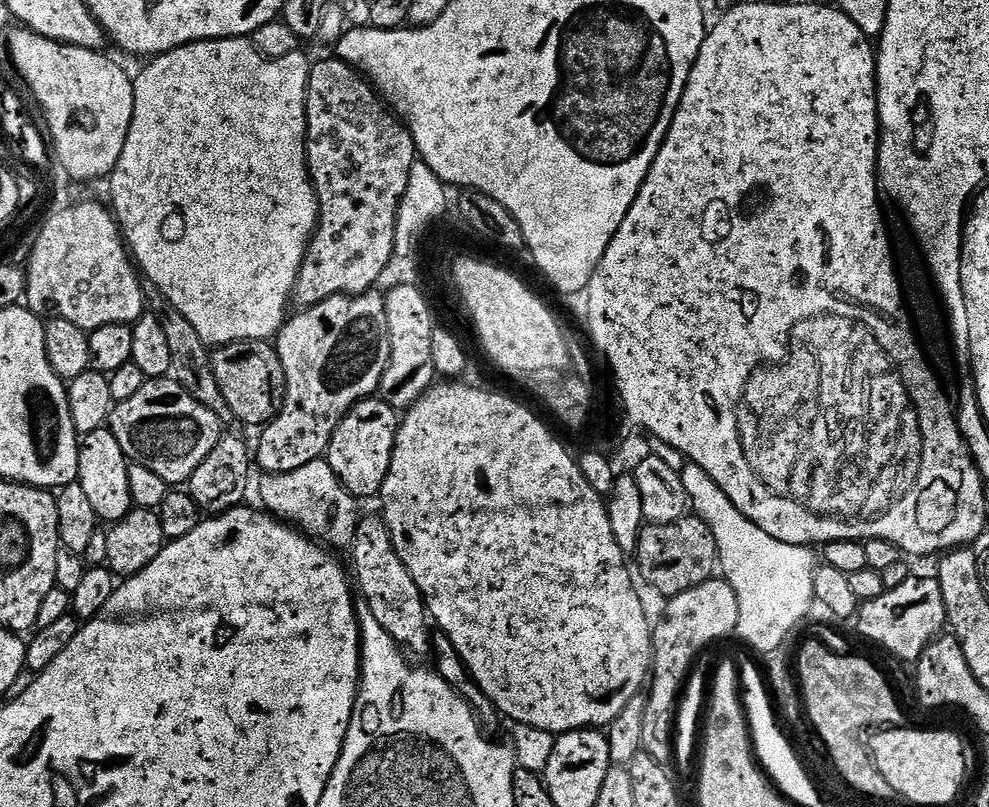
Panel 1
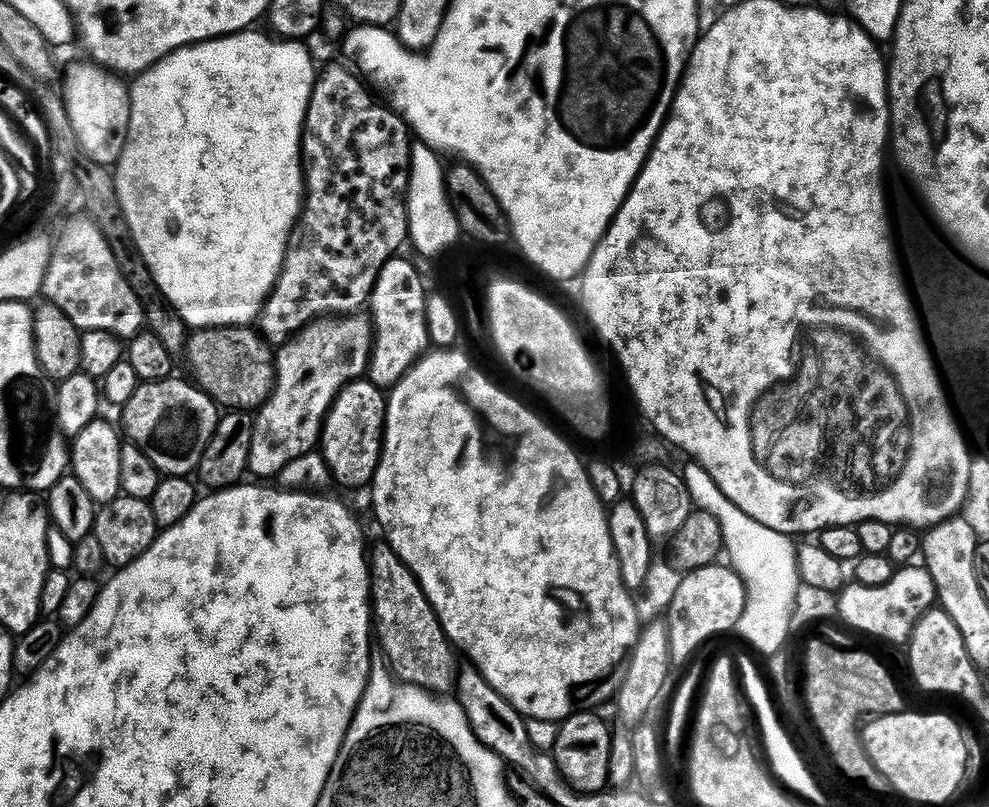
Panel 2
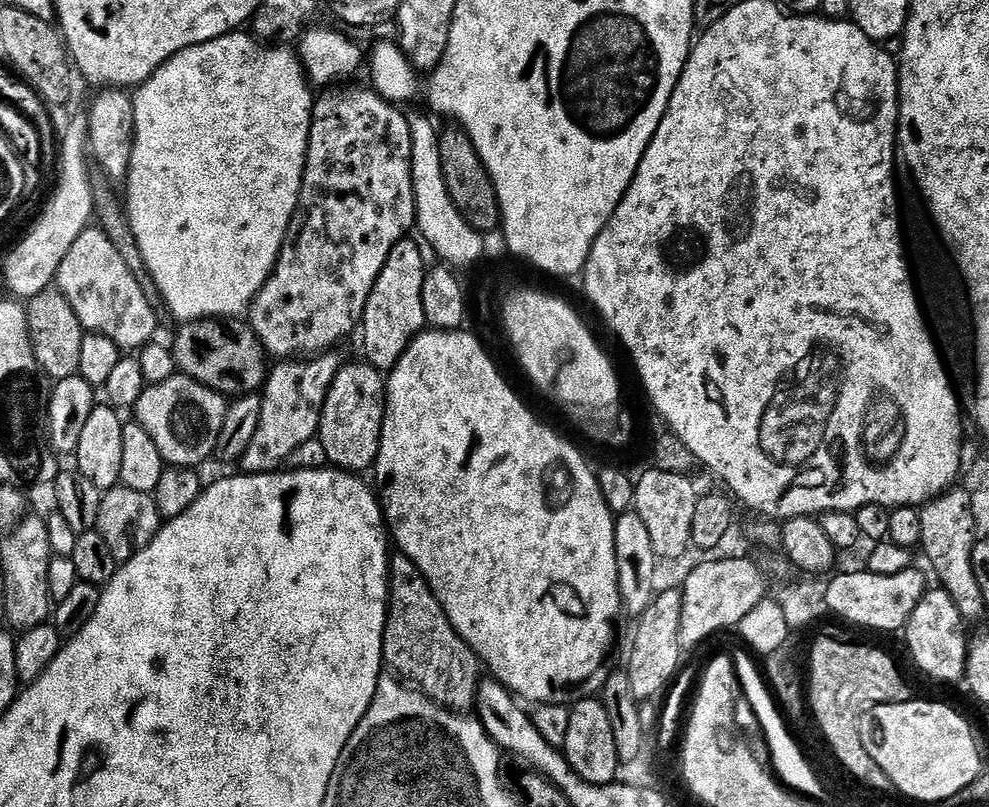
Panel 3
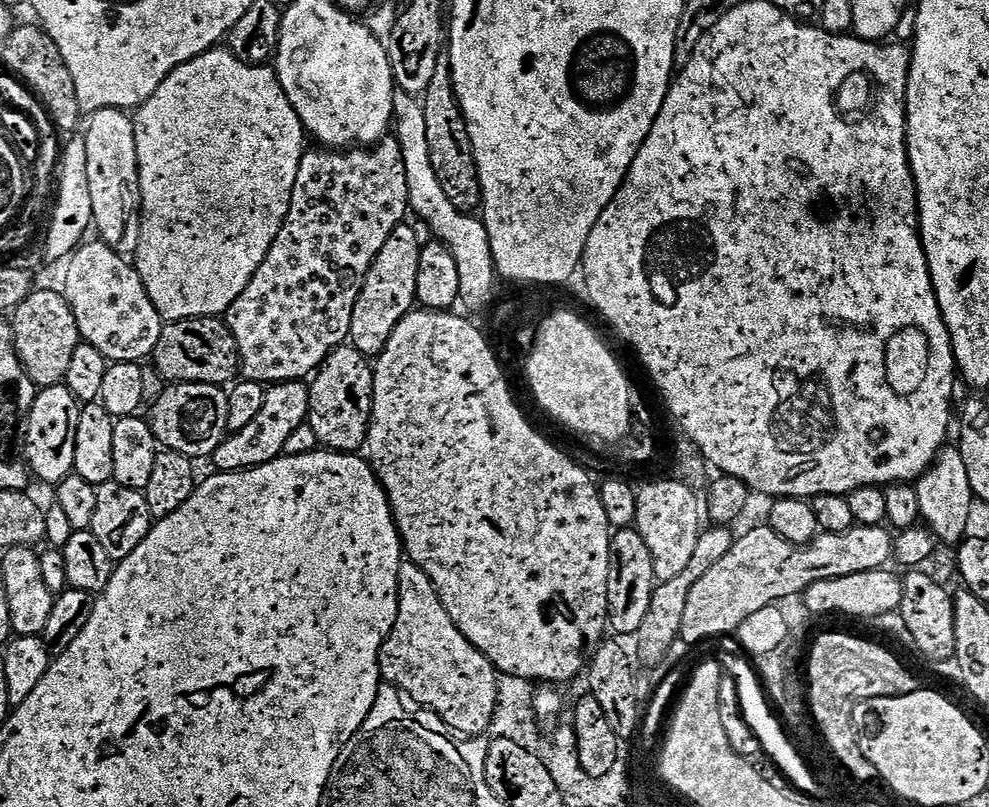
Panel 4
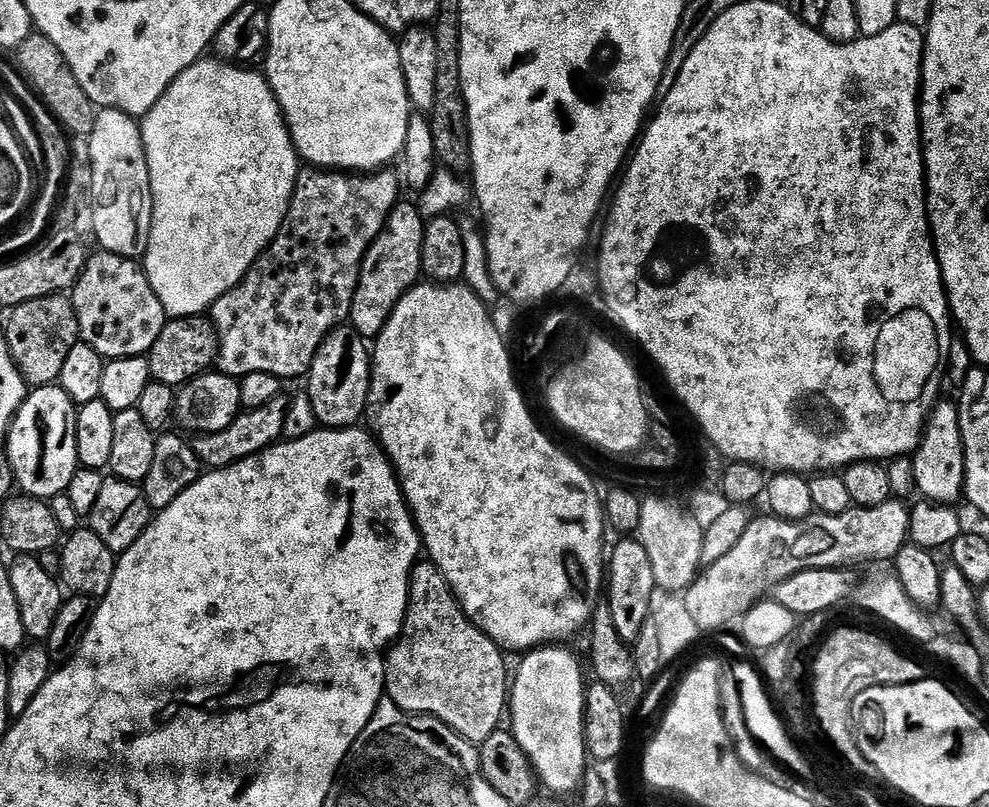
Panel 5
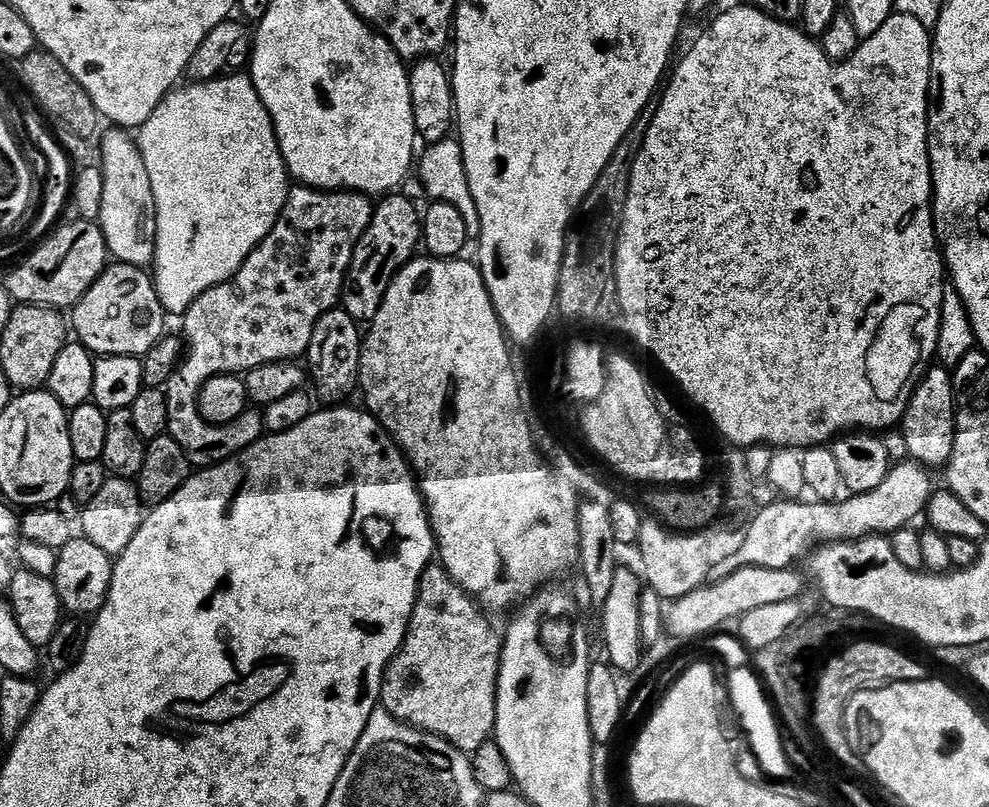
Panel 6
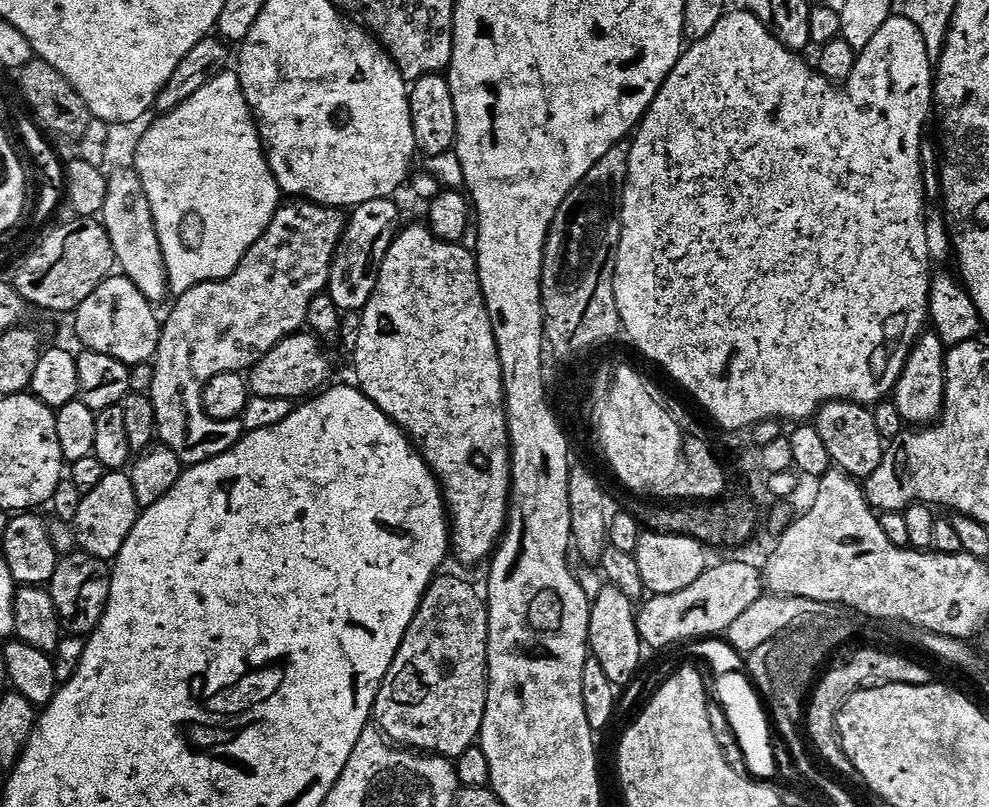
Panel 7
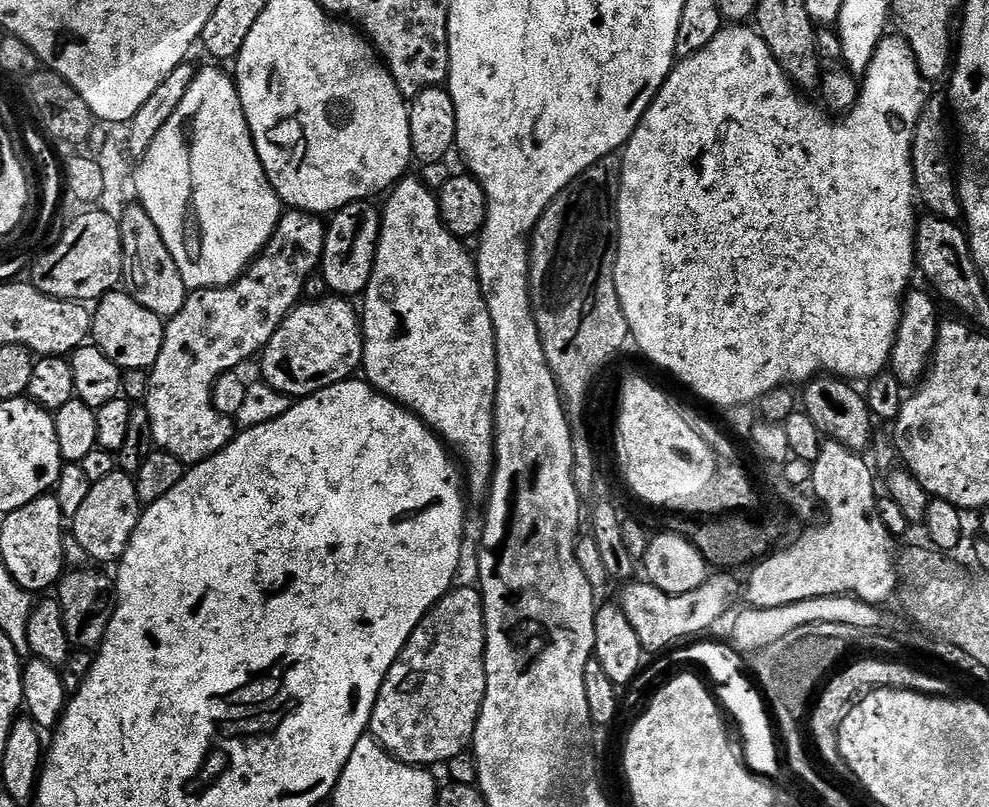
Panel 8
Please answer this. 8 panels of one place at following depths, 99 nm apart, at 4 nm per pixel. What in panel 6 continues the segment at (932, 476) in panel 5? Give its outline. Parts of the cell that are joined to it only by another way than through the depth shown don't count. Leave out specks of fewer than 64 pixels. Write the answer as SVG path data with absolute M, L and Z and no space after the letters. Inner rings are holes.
M942 366L931 367L923 379L917 383L911 396L900 431L910 452L909 457L926 468L930 466L945 467L952 456L954 438L956 437L956 413L958 402L955 398L953 375Z

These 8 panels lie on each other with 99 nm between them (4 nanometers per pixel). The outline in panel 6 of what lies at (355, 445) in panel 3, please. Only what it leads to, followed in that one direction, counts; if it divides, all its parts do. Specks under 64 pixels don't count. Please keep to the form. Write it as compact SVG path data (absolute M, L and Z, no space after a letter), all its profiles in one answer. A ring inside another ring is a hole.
M337 306L331 308L326 314L322 314L315 323L314 332L310 338L310 346L305 353L306 370L310 382L314 384L312 390L315 399L322 401L323 405L334 406L341 403L351 386L357 383L360 370L361 346L363 344L362 332L358 330L359 323L350 318L343 310Z

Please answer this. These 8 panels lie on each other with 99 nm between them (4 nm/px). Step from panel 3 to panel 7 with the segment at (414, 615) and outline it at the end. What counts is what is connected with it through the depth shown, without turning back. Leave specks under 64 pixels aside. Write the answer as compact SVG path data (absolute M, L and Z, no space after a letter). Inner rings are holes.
M437 575L432 581L428 592L424 595L424 600L420 608L416 611L416 616L412 619L412 624L408 628L408 633L404 635L404 641L400 644L398 654L394 658L392 665L388 667L388 673L384 675L384 683L380 685L380 693L376 695L376 707L374 709L374 720L379 731L393 745L403 746L408 750L415 750L421 754L431 754L445 758L458 758L466 749L473 747L477 743L480 727L484 721L484 711L488 701L488 645L490 643L490 629L488 626L488 606L483 595L480 596L464 580L459 580L456 576Z

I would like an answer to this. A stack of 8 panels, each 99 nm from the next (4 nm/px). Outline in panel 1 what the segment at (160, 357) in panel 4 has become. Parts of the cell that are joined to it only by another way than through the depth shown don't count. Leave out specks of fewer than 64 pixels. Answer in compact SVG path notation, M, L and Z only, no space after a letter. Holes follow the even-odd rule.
M239 340L217 347L211 353L211 369L216 375L217 384L228 402L232 416L236 415L248 424L260 424L259 426L267 425L273 419L272 388L276 392L284 392L286 379L283 362L269 341Z

